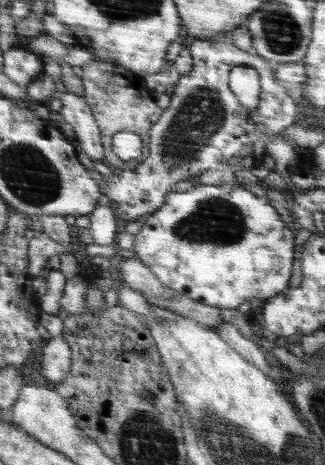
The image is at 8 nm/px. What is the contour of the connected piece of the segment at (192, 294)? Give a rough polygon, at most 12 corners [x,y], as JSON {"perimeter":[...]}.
{"perimeter":[[234,184],[168,194],[132,249],[236,308],[286,291],[294,234]]}

